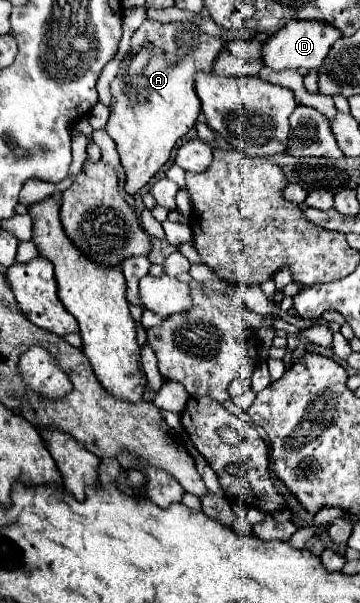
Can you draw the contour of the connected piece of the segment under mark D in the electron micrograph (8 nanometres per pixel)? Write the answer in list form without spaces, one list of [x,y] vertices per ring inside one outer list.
[[[290,19],[290,23],[286,23],[286,27],[282,27],[278,33],[274,33],[262,47],[262,57],[264,57],[264,65],[280,71],[280,69],[298,69],[298,67],[306,67],[306,69],[316,69],[320,67],[322,59],[328,55],[330,47],[334,45],[336,39],[340,39],[340,31],[338,27],[330,25],[330,23],[322,23],[322,21],[310,21],[310,19]]]

